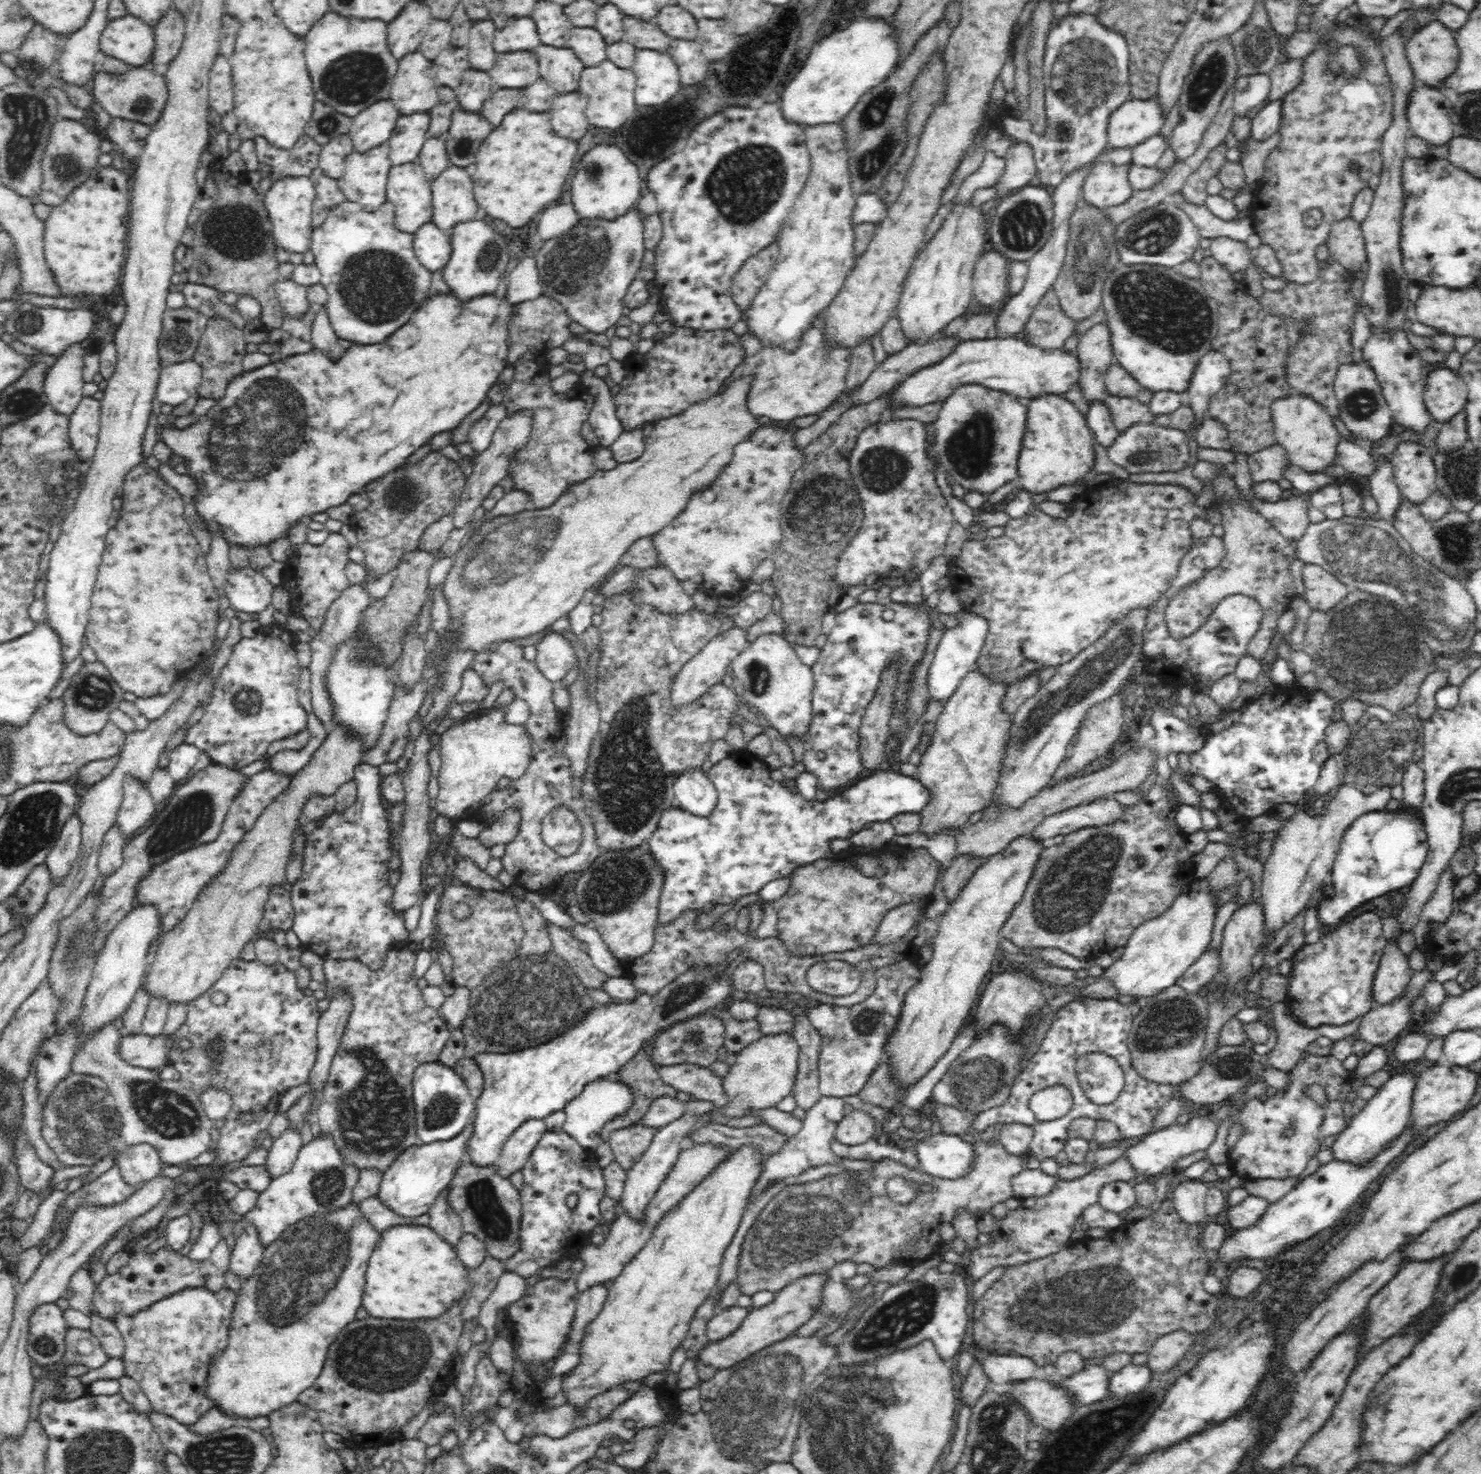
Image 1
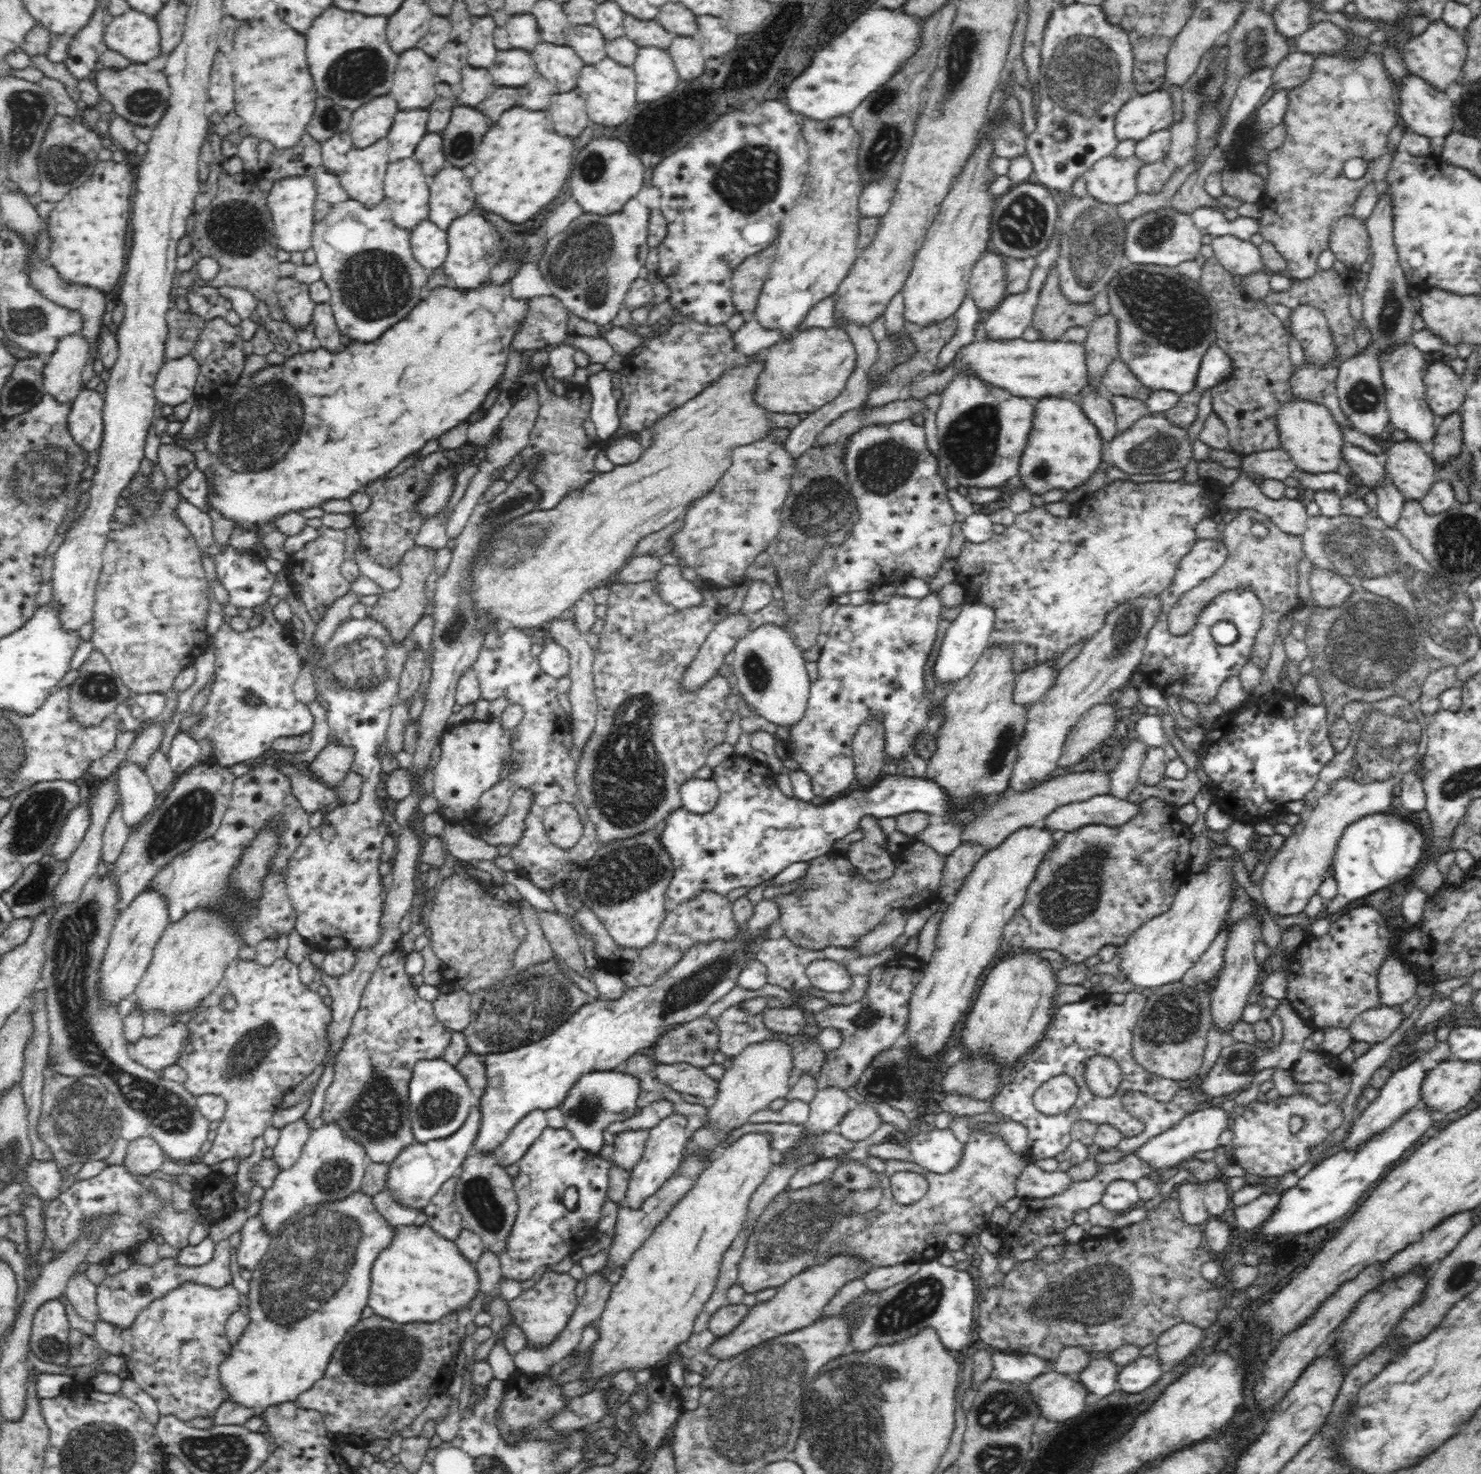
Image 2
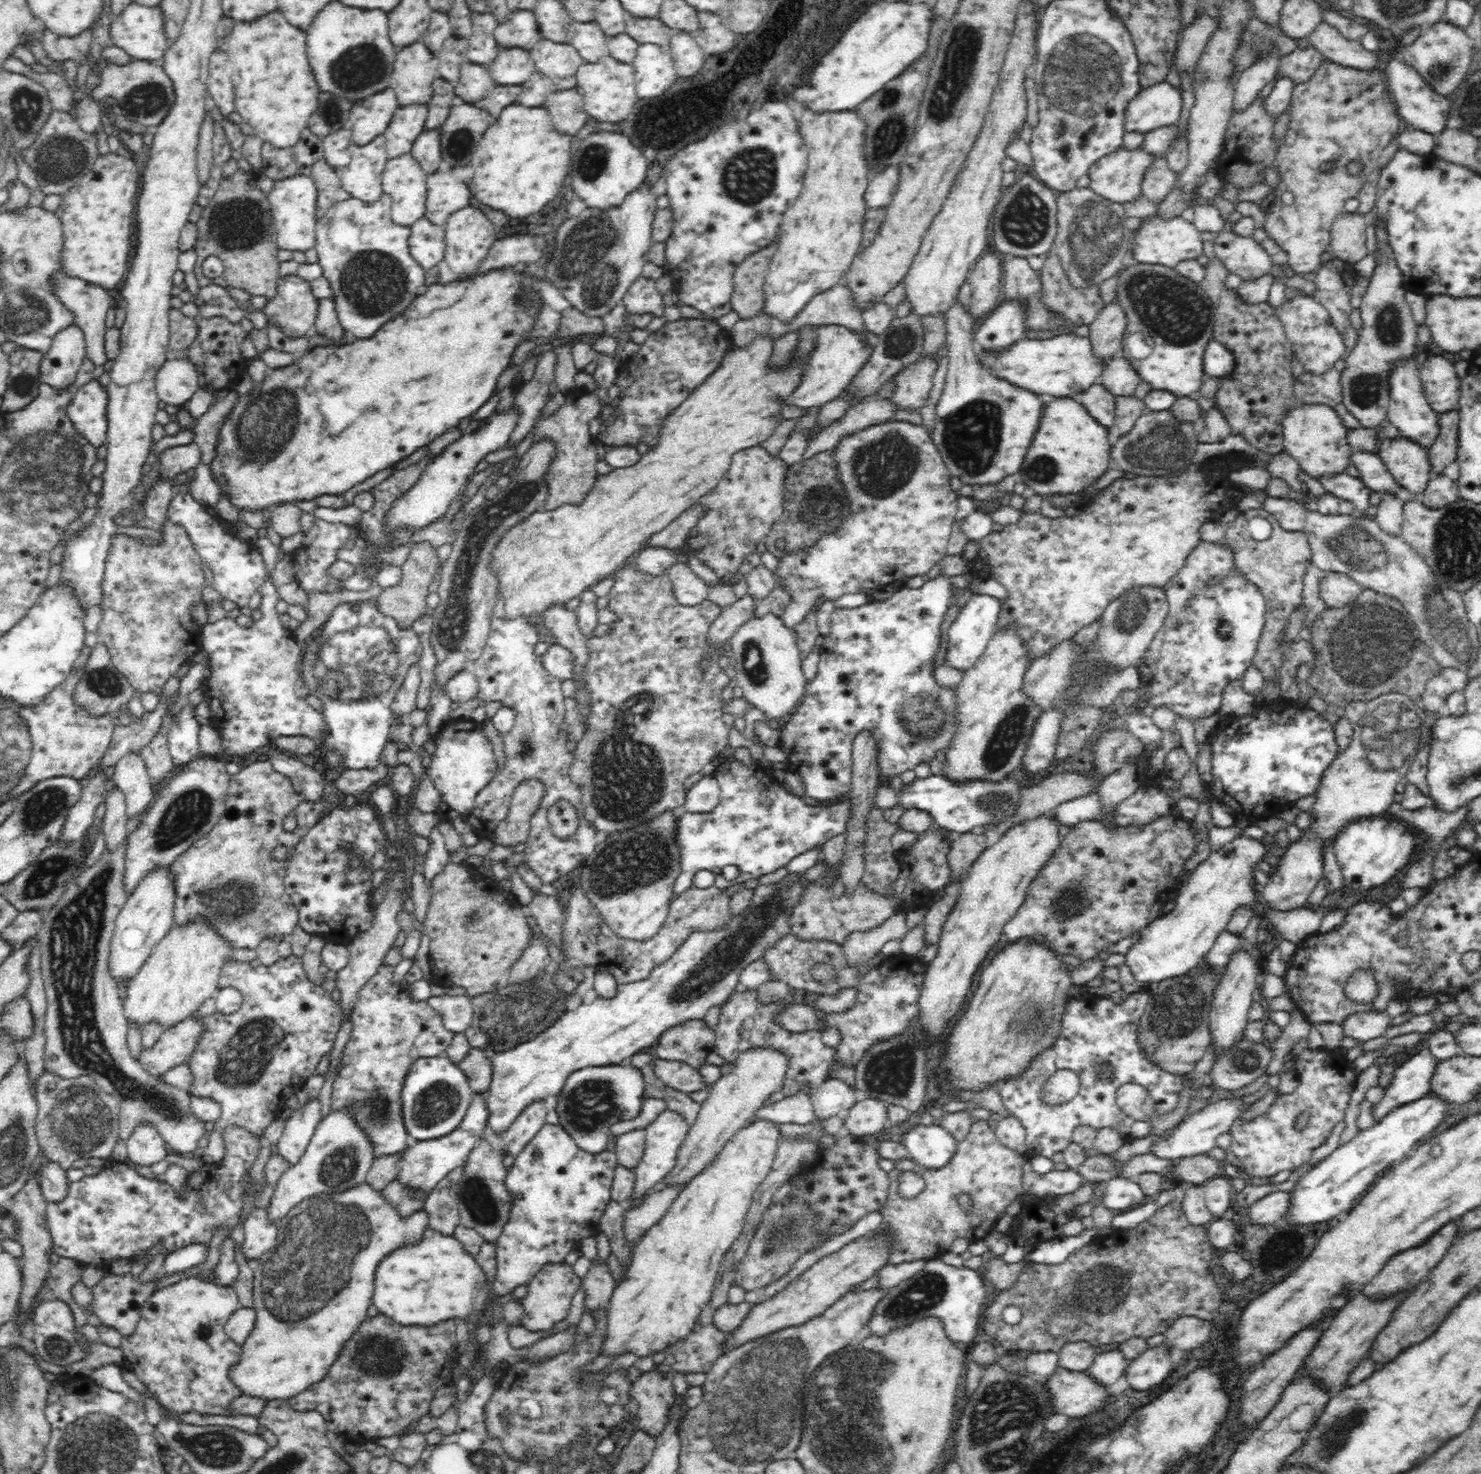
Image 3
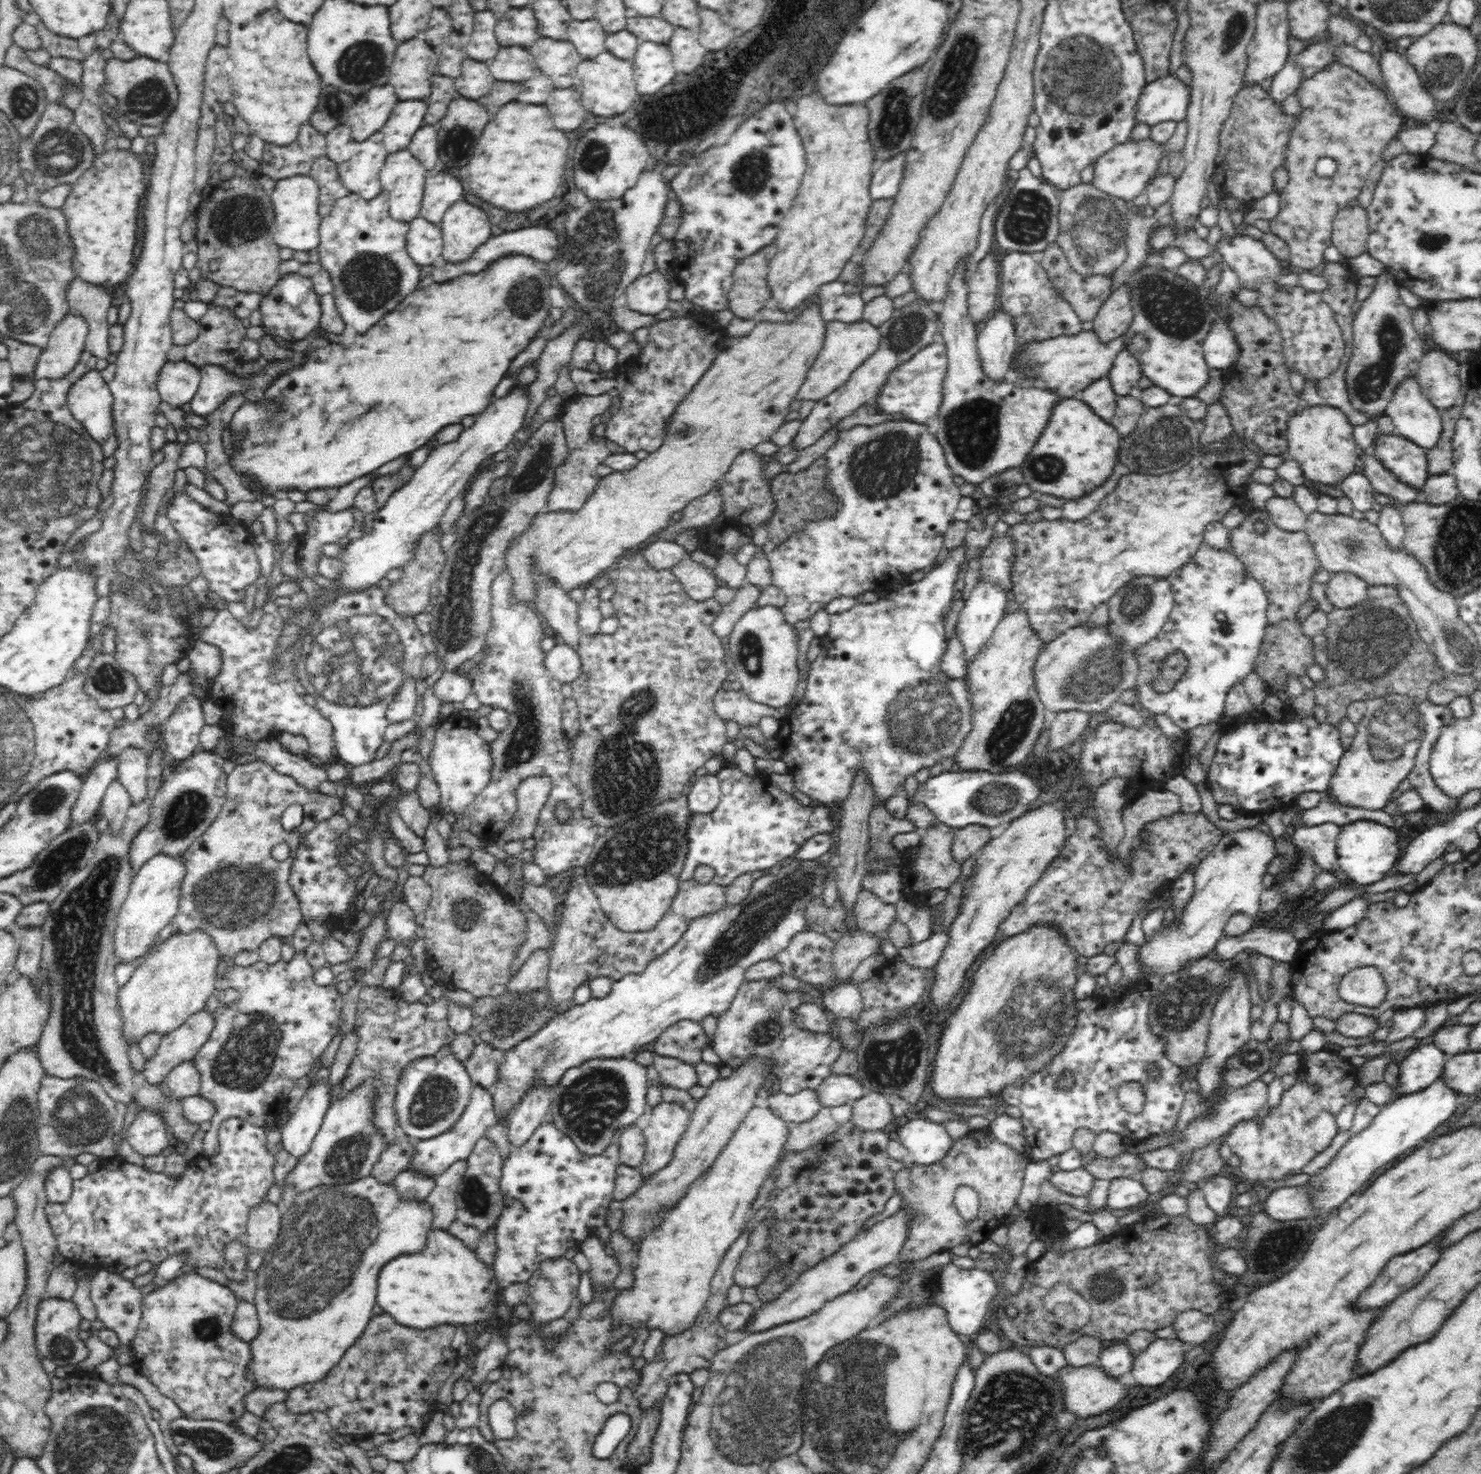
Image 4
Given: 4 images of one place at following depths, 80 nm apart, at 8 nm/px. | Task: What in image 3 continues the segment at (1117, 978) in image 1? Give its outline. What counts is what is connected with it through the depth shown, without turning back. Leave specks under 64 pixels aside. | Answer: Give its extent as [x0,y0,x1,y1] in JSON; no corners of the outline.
[1126,836,1266,986]

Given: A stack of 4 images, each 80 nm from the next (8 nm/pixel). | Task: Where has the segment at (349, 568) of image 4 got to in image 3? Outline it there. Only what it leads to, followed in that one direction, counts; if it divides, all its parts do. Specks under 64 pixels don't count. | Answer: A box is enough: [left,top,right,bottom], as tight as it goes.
[386,410,519,528]

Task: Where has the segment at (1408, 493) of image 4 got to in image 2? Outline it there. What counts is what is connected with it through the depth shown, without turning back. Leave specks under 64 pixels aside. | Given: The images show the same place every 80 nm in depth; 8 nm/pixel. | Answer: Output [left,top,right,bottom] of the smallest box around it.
[1342,444,1388,488]

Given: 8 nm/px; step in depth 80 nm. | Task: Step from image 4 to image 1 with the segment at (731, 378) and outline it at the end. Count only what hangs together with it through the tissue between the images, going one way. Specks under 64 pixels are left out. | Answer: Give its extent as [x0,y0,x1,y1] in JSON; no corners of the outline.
[382,375,761,742]

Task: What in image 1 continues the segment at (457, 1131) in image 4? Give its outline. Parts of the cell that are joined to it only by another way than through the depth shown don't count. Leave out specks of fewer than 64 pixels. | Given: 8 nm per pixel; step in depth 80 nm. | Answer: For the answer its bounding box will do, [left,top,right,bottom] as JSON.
[376,1122,471,1220]

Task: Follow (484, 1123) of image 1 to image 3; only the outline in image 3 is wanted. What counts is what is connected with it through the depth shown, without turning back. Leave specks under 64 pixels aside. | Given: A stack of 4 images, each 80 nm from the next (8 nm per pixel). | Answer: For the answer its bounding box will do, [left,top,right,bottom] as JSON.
[482,875,806,1143]

